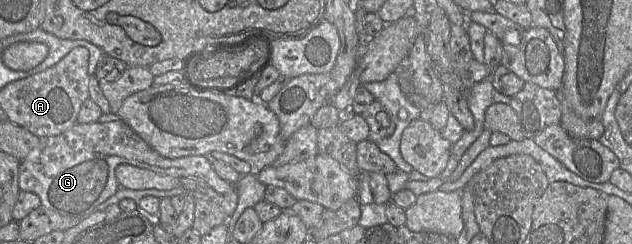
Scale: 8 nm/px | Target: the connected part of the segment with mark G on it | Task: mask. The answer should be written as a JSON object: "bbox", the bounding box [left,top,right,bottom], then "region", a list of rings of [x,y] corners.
{"bbox":[19,119,235,218],"region":[[[122,119],[102,123],[75,123],[65,132],[42,139],[42,146],[20,161],[19,188],[39,196],[41,205],[63,216],[85,218],[121,187],[115,176],[119,164],[126,163],[161,175],[198,178],[224,195],[235,185],[222,179],[204,155],[168,158],[150,147]]]}

